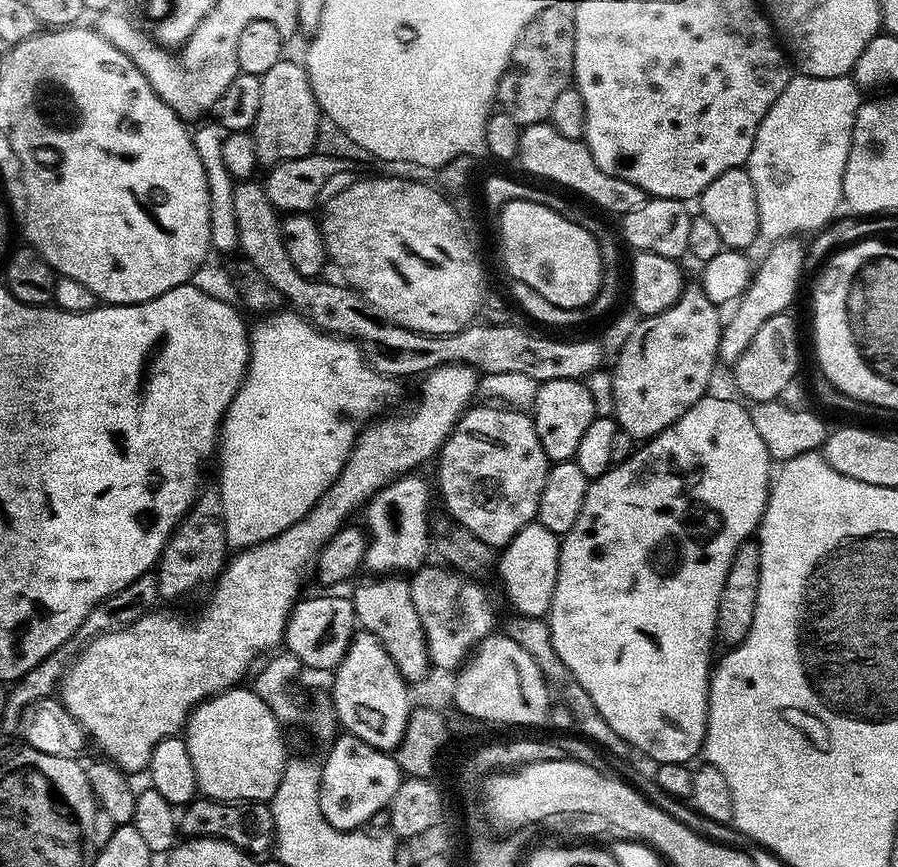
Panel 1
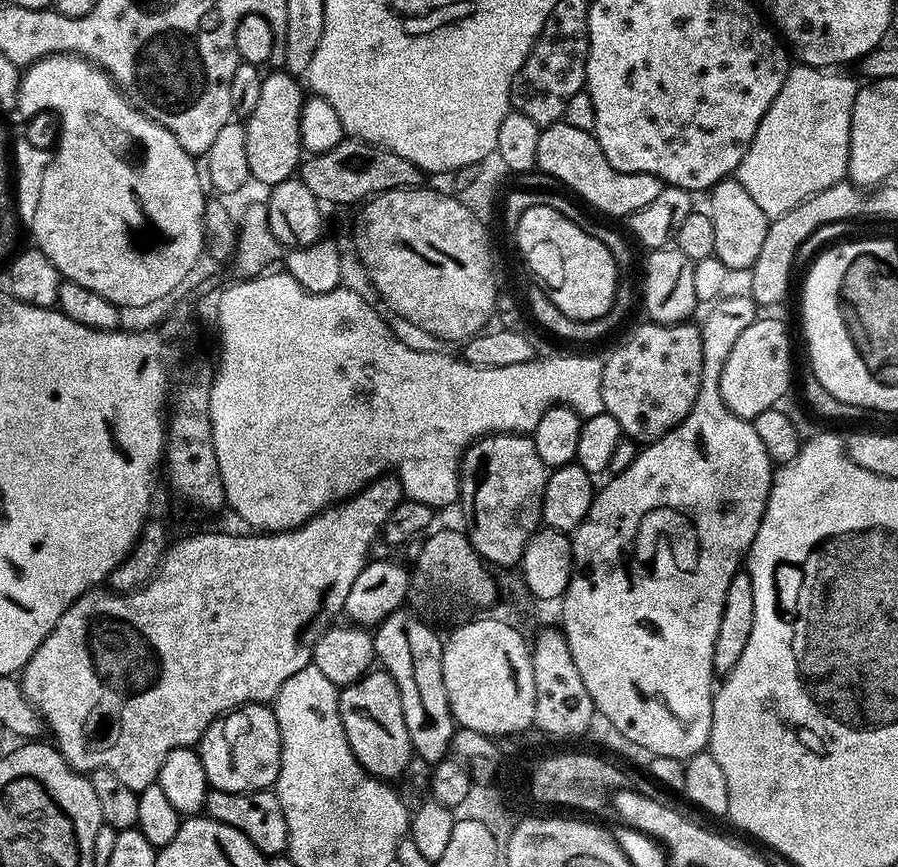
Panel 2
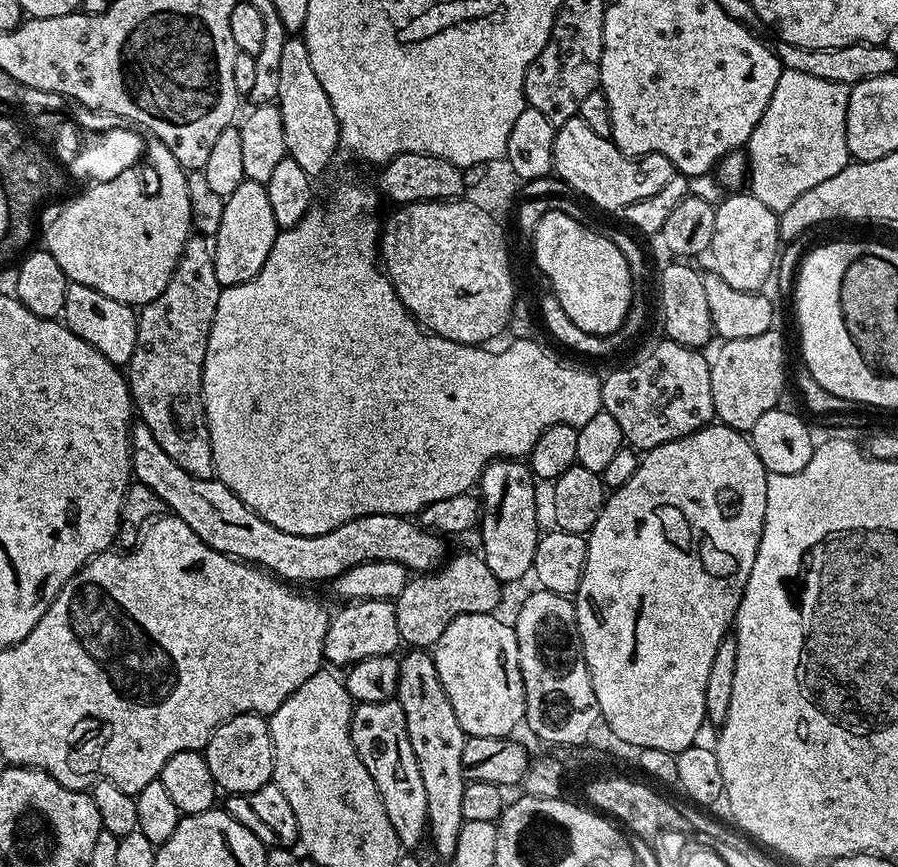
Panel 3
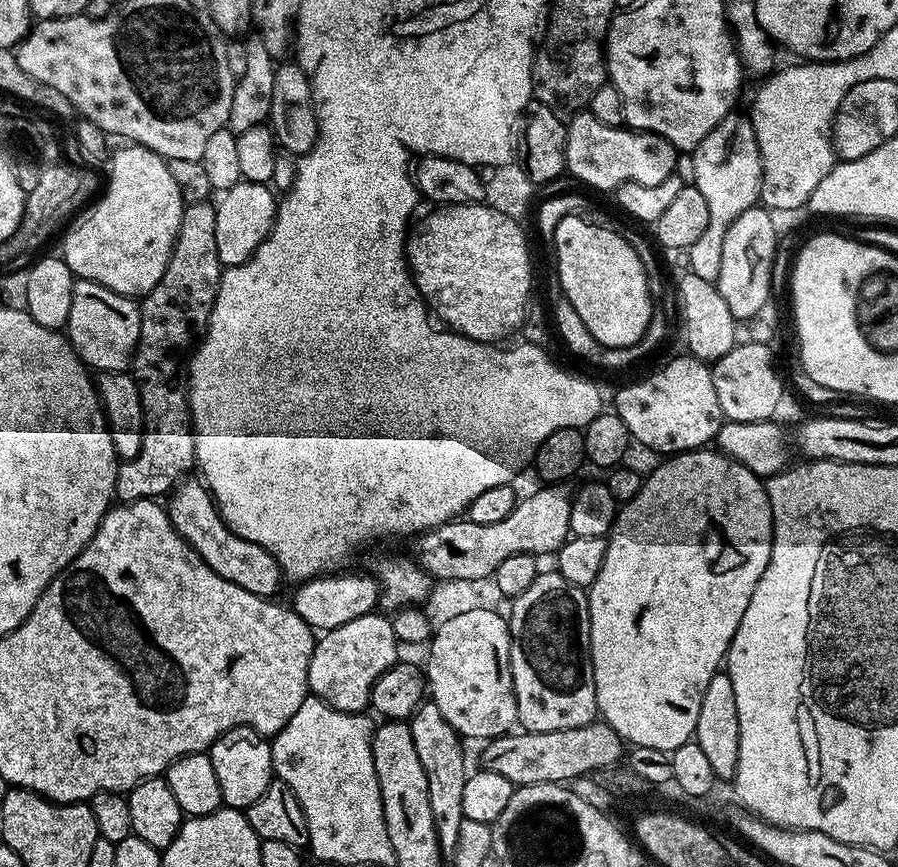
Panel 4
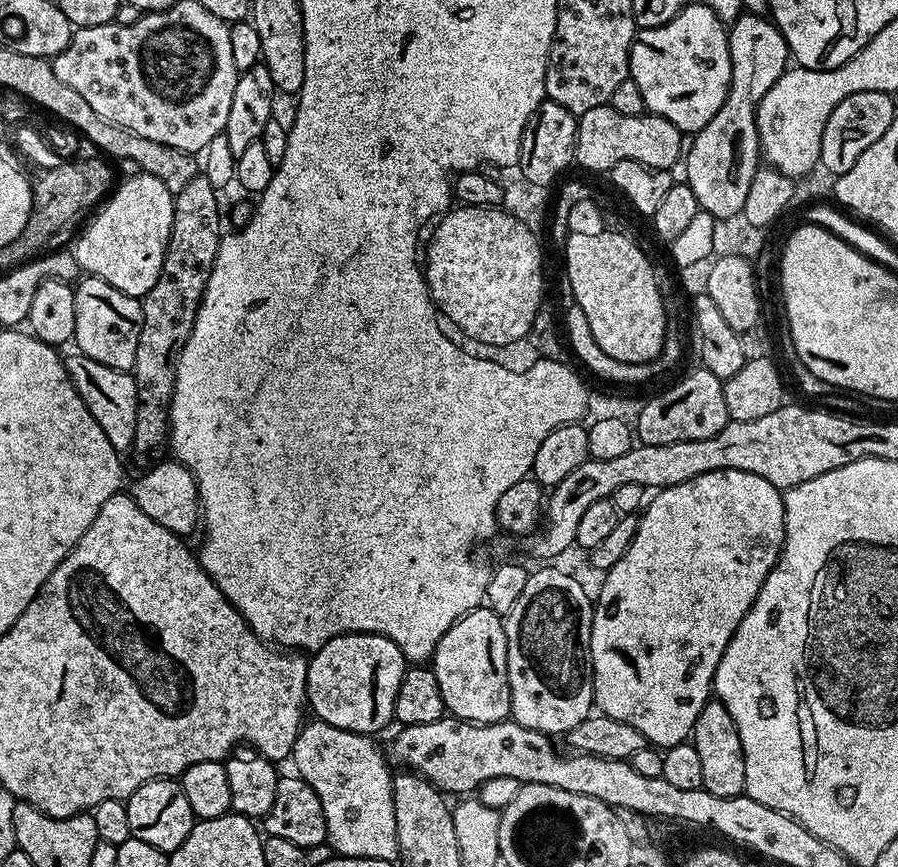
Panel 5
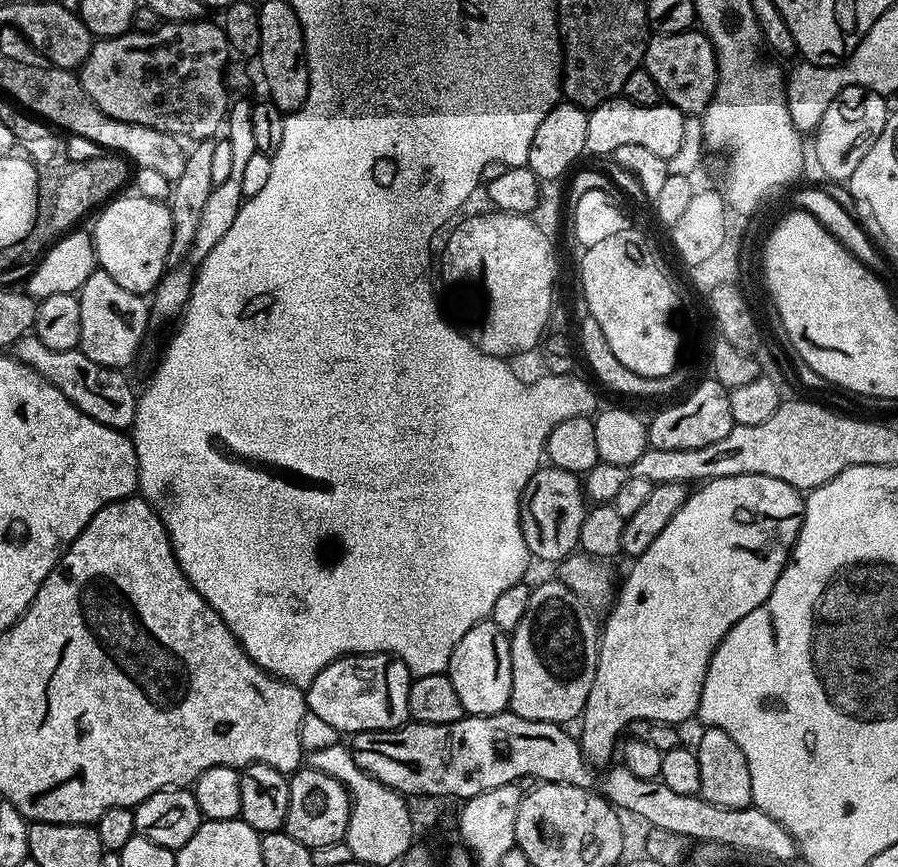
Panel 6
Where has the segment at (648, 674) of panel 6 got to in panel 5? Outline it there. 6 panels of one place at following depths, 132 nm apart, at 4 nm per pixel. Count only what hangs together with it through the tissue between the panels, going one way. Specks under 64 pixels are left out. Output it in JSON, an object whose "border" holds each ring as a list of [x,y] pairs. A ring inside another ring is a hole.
{"border":[[[714,470],[710,474],[690,478],[690,482],[659,489],[653,496],[656,497],[653,500],[651,497],[646,507],[639,513],[630,550],[626,550],[626,554],[622,554],[622,558],[614,562],[611,570],[603,573],[601,580],[604,581],[600,584],[600,597],[598,595],[595,597],[592,610],[590,658],[595,707],[603,715],[618,718],[618,722],[630,722],[630,726],[634,726],[634,730],[643,734],[649,745],[667,750],[676,744],[685,743],[693,735],[698,714],[713,695],[718,662],[730,638],[734,638],[742,618],[752,608],[753,600],[758,598],[760,586],[766,582],[772,567],[780,559],[780,551],[784,549],[784,497],[781,489],[766,482],[766,478],[758,478],[758,474],[750,474],[746,470]]]}

